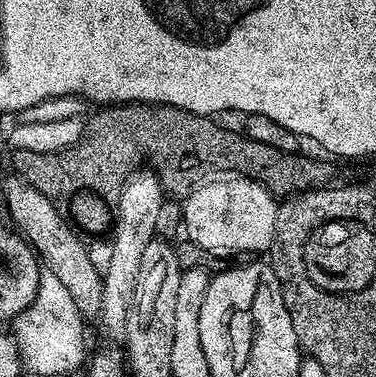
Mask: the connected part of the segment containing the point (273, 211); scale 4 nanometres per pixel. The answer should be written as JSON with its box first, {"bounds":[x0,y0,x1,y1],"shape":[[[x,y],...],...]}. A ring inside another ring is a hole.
{"bounds":[183,176,277,256],"shape":[[[223,176],[220,180],[212,180],[207,190],[201,190],[200,194],[189,196],[183,205],[183,226],[187,234],[203,250],[212,250],[215,254],[227,254],[233,256],[237,252],[253,252],[258,255],[270,247],[275,238],[275,221],[277,220],[276,195],[263,187],[262,181],[251,176]]]}

